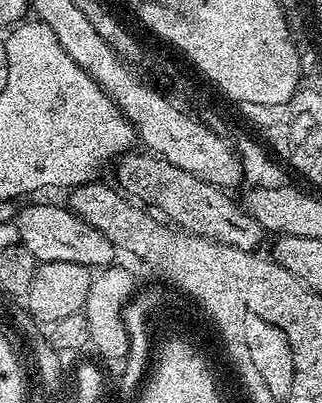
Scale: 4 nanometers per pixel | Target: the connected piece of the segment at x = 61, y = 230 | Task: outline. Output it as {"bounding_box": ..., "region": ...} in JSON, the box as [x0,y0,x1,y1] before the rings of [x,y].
{"bounding_box":[16,203,116,269],"region":[[[30,203],[16,219],[18,237],[26,246],[28,253],[36,257],[39,263],[48,261],[72,261],[91,269],[109,267],[115,262],[116,248],[100,229],[92,229],[88,221],[74,214],[69,206],[57,207],[54,203]]]}

